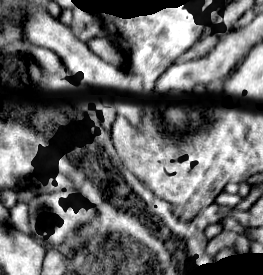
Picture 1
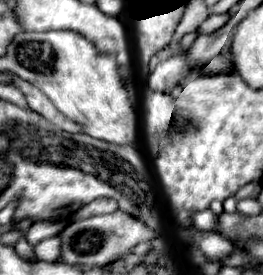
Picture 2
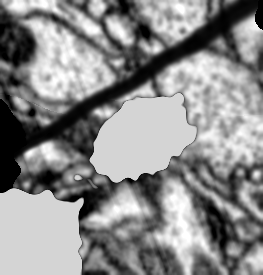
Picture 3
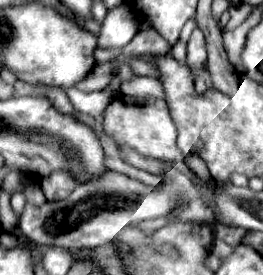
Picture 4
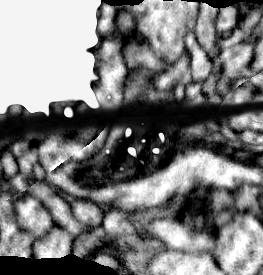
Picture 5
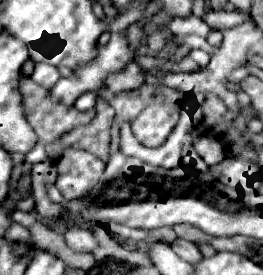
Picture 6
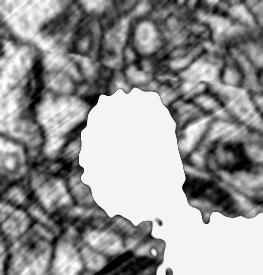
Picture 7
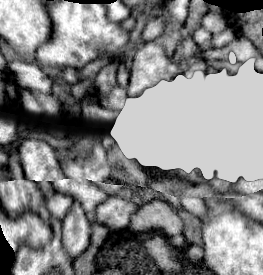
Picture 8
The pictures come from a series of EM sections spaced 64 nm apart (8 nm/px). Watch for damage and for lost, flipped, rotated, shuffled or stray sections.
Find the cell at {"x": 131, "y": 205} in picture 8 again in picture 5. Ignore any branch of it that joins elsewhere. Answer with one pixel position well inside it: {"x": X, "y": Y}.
{"x": 87, "y": 215}

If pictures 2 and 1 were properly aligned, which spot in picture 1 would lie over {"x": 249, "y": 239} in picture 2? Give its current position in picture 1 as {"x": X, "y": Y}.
{"x": 259, "y": 212}

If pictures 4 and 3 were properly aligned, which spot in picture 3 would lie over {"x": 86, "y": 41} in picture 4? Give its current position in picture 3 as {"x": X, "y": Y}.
{"x": 94, "y": 46}

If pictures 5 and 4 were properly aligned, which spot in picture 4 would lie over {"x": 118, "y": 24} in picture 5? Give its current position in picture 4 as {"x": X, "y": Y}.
{"x": 127, "y": 1}

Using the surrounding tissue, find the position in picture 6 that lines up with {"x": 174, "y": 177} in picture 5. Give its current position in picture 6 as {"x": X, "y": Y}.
{"x": 161, "y": 210}

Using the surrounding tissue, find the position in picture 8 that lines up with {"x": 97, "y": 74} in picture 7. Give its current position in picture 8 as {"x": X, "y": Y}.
{"x": 70, "y": 95}

